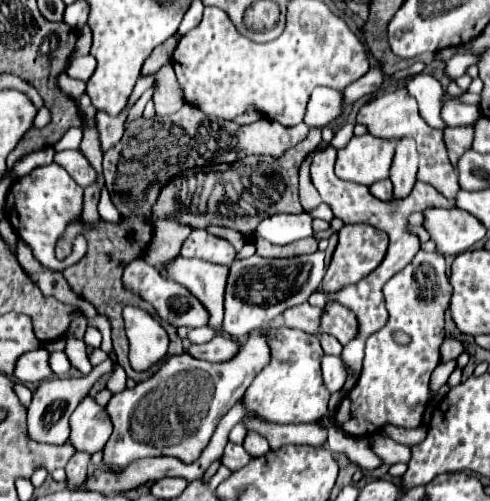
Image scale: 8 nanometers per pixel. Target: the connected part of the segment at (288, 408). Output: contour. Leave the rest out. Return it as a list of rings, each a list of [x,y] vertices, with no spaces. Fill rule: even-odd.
[[[261,328],[255,330],[259,334],[269,334],[269,350],[273,350],[273,358],[269,360],[269,366],[257,374],[257,378],[251,382],[247,392],[243,394],[243,406],[247,412],[257,414],[259,418],[267,422],[277,422],[277,424],[287,424],[287,422],[317,422],[327,414],[327,400],[329,400],[329,390],[325,388],[321,380],[321,356],[323,350],[319,346],[319,338],[315,334],[305,334],[303,330],[293,330],[293,328]]]

